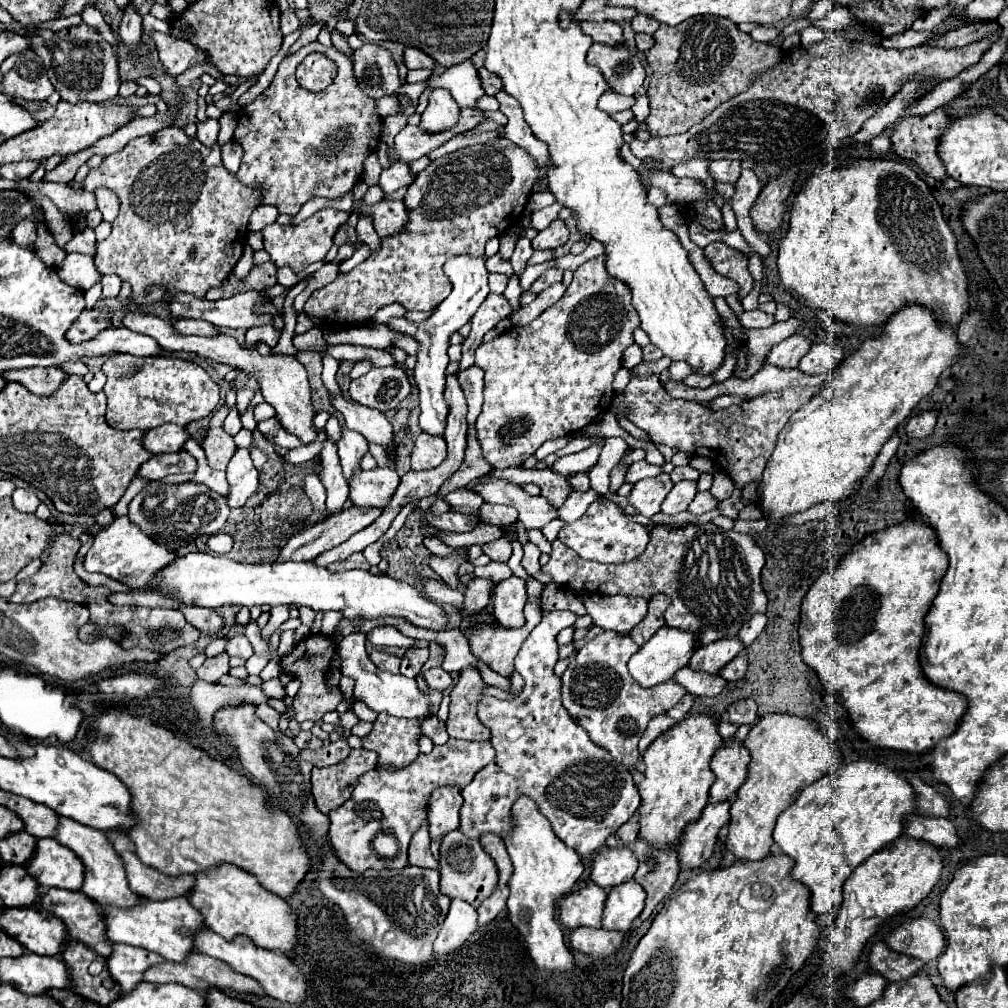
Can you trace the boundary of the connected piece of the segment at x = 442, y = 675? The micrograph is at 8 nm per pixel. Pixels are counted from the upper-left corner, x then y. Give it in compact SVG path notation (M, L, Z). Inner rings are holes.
M430 668L428 672L424 672L424 678L428 682L428 688L436 688L436 690L446 690L452 684L450 674L442 668Z

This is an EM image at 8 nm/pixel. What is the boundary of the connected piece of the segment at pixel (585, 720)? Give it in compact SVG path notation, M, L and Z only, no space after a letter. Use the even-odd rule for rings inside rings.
M608 630L586 642L562 674L562 704L570 716L588 732L594 744L608 750L614 760L626 768L632 768L640 756L638 740L642 738L646 724L654 716L664 714L676 706L678 700L686 694L686 690L674 680L652 688L636 684L626 668L630 656L636 652L638 646L630 636Z

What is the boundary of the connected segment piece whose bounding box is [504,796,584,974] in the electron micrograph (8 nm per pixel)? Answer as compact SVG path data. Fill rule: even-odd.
M526 796L514 804L516 828L510 836L504 838L508 848L514 872L510 876L510 898L508 912L516 930L524 936L528 944L528 954L538 970L546 974L568 974L574 970L574 958L564 942L564 932L554 918L556 902L572 892L572 886L584 872L580 856L562 844L554 834L550 822L538 812L534 802Z

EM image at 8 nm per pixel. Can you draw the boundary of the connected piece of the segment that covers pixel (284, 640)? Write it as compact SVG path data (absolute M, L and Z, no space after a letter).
M286 630L281 634L280 643L277 649L279 657L283 657L294 648L294 631Z

